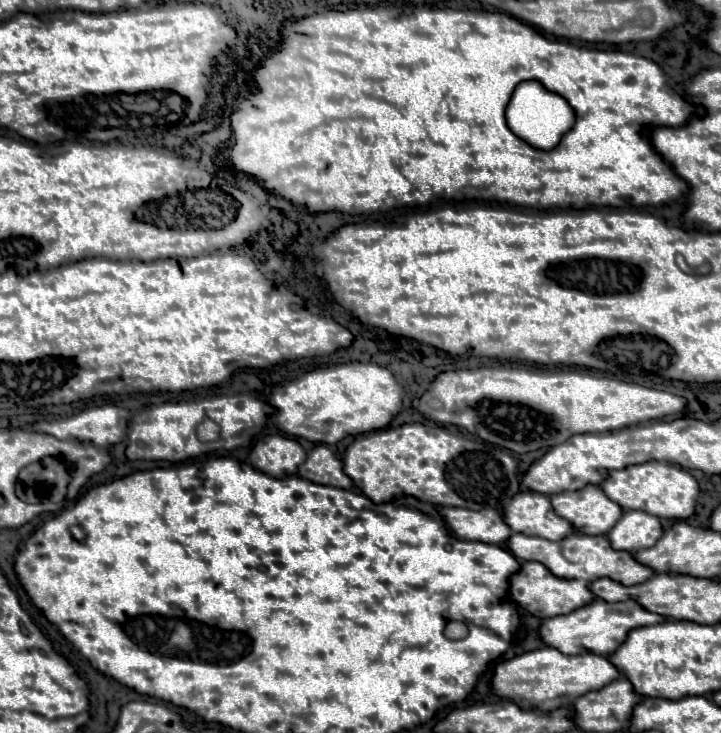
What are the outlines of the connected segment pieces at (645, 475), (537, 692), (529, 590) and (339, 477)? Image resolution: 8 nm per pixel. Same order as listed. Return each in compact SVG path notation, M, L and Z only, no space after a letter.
M650 460L638 466L628 466L624 470L614 470L602 482L604 494L612 498L612 502L624 506L624 510L648 510L658 518L680 518L686 520L694 512L694 504L698 498L698 482L690 472L666 462Z
M544 646L540 650L500 662L494 670L492 688L498 696L520 702L524 708L536 706L536 710L554 710L556 706L570 706L576 698L584 696L590 690L604 688L618 676L620 670L606 656L594 654L590 650L568 656L552 646Z
M522 562L520 570L510 578L510 598L526 612L538 618L550 618L560 614L570 614L594 600L590 590L590 582L584 580L566 580L554 576L544 564L540 562Z
M316 446L298 468L298 474L316 484L352 488L352 480L342 470L342 462L326 446Z

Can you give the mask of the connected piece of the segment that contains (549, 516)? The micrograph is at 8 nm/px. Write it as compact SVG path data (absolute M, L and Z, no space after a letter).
M520 492L508 506L504 506L506 524L520 534L540 536L546 540L562 540L574 534L574 526L560 518L550 498L540 492Z

